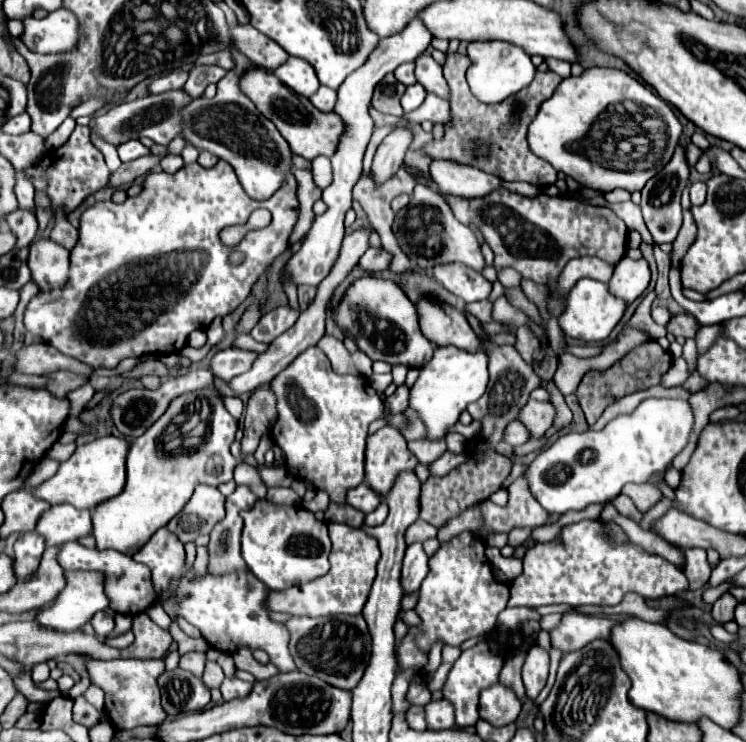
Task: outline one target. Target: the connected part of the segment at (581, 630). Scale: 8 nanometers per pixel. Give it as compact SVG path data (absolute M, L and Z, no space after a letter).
M568 612L562 616L560 624L550 632L552 646L560 648L562 652L580 650L580 646L586 646L596 638L608 638L612 628L618 624L620 624L618 620L610 618L596 618L578 612Z

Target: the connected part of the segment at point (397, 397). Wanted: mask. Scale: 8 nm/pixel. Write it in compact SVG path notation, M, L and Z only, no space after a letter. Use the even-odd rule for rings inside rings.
M402 384L396 388L396 392L392 396L386 398L386 404L390 408L390 416L394 414L402 414L408 408L408 388Z

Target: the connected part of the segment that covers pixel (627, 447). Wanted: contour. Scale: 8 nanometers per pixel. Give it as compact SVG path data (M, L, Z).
M646 398L630 414L618 414L600 432L570 432L554 444L540 450L528 470L532 494L546 512L584 510L588 504L604 504L620 494L624 484L652 484L666 498L674 490L664 478L652 482L656 474L664 476L672 460L688 446L694 432L694 410L680 398Z

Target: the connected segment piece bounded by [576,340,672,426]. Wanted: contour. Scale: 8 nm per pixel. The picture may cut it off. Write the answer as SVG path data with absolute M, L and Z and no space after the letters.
M648 340L640 346L636 346L634 350L630 350L628 354L624 354L608 370L590 370L590 372L586 372L578 390L576 390L576 398L578 398L580 408L584 410L584 416L586 416L588 424L592 426L600 418L604 408L608 404L612 404L616 398L622 398L630 392L636 392L636 390L640 390L640 386L648 388L648 386L660 384L660 376L670 368L670 364L672 364L672 354L662 350L662 346L656 340Z

